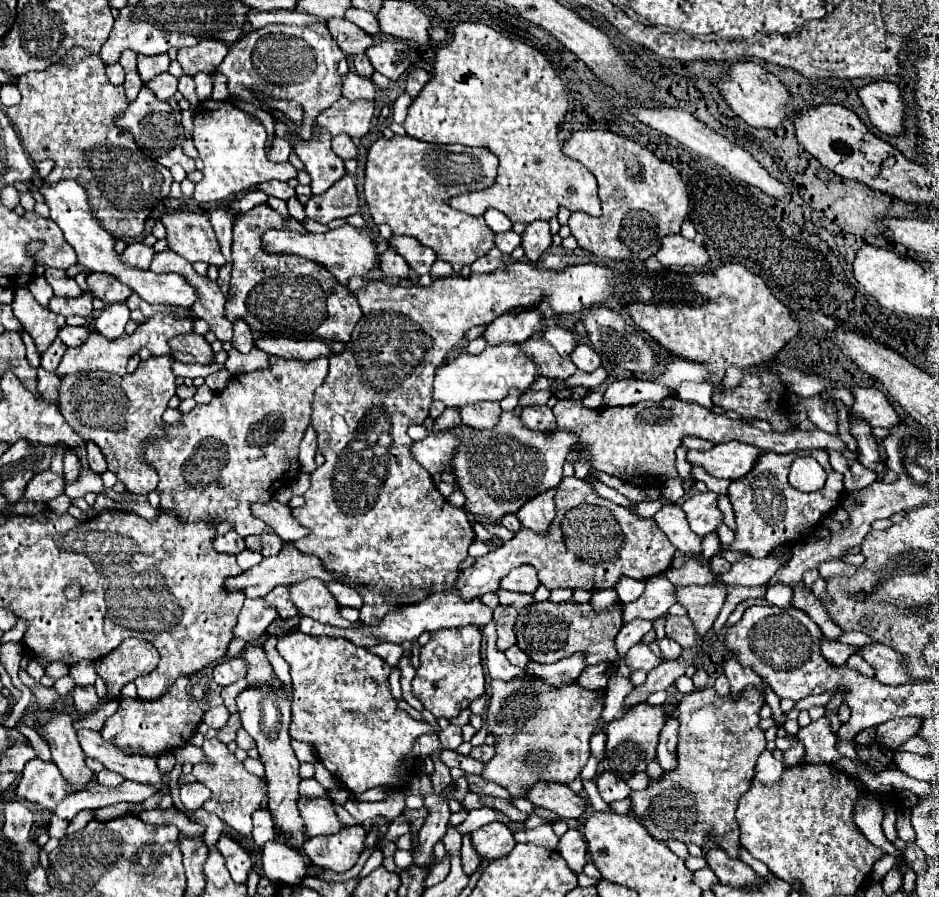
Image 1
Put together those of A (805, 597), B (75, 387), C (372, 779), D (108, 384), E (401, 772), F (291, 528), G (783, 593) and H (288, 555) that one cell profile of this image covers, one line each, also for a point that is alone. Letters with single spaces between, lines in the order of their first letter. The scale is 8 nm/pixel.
A
B D
C E
F
G
H

